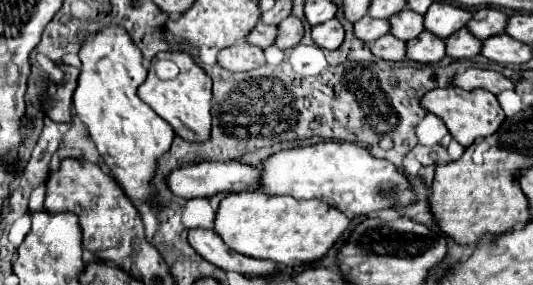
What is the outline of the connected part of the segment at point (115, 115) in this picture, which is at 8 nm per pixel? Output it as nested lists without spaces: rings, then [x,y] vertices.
[[[106,26],[94,38],[88,38],[84,42],[84,46],[80,50],[80,60],[82,60],[82,72],[78,78],[78,88],[74,92],[76,116],[88,126],[90,136],[92,136],[98,152],[100,152],[100,158],[112,170],[112,176],[118,182],[118,186],[122,188],[124,196],[130,200],[140,200],[150,208],[152,214],[160,214],[162,206],[158,202],[154,202],[156,200],[156,188],[152,184],[152,178],[156,174],[158,158],[162,154],[166,154],[172,146],[174,130],[172,130],[172,126],[168,126],[168,122],[164,122],[138,96],[138,86],[146,80],[146,74],[148,74],[144,64],[142,64],[140,50],[132,42],[132,38],[128,38],[128,34],[124,34],[124,28]]]

